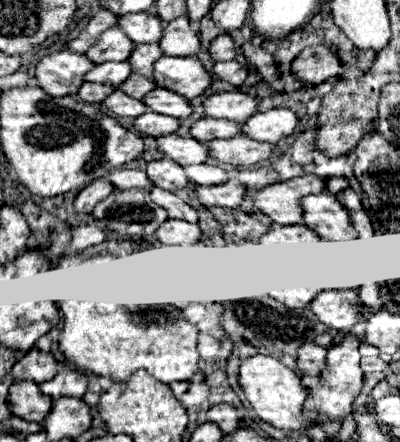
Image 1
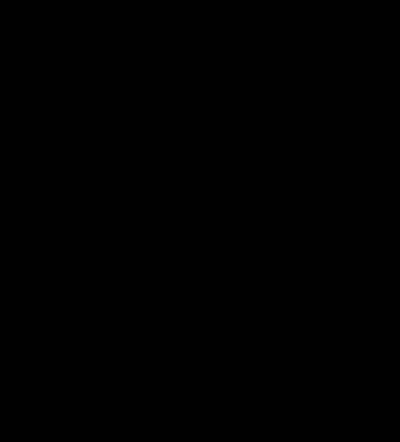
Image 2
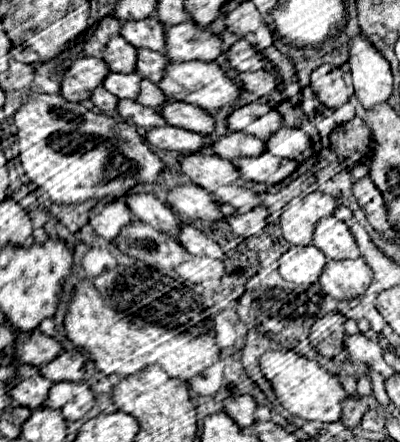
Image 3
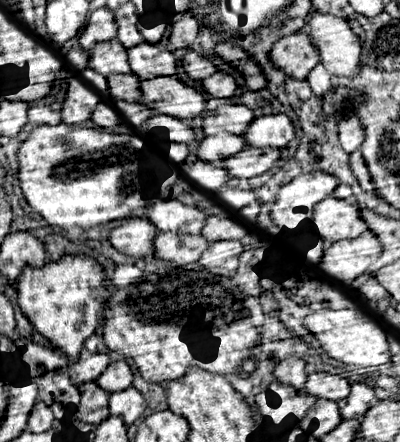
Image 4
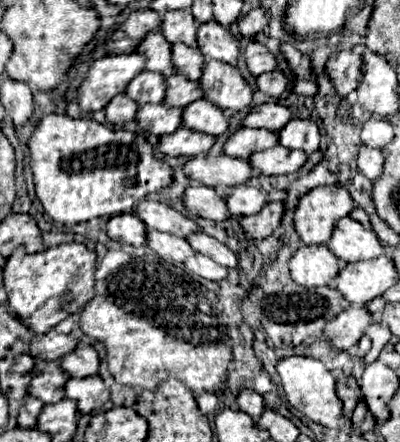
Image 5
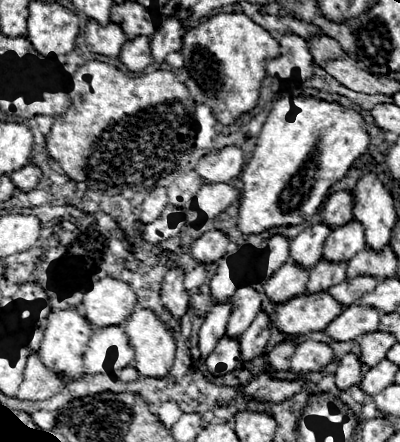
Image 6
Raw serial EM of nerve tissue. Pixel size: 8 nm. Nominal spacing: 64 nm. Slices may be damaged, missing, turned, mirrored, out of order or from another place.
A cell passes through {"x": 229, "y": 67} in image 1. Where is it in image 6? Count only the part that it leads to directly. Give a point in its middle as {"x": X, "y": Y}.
{"x": 277, "y": 359}

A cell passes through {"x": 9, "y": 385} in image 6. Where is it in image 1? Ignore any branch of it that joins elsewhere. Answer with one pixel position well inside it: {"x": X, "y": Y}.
{"x": 385, "y": 331}

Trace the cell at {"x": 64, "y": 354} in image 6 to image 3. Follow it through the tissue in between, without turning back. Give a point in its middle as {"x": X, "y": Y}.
{"x": 340, "y": 280}

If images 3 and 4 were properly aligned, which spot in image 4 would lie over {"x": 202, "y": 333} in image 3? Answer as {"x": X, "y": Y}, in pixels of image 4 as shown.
{"x": 228, "y": 315}

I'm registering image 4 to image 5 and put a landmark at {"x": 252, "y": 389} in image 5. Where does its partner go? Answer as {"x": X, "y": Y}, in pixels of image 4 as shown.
{"x": 293, "y": 355}

